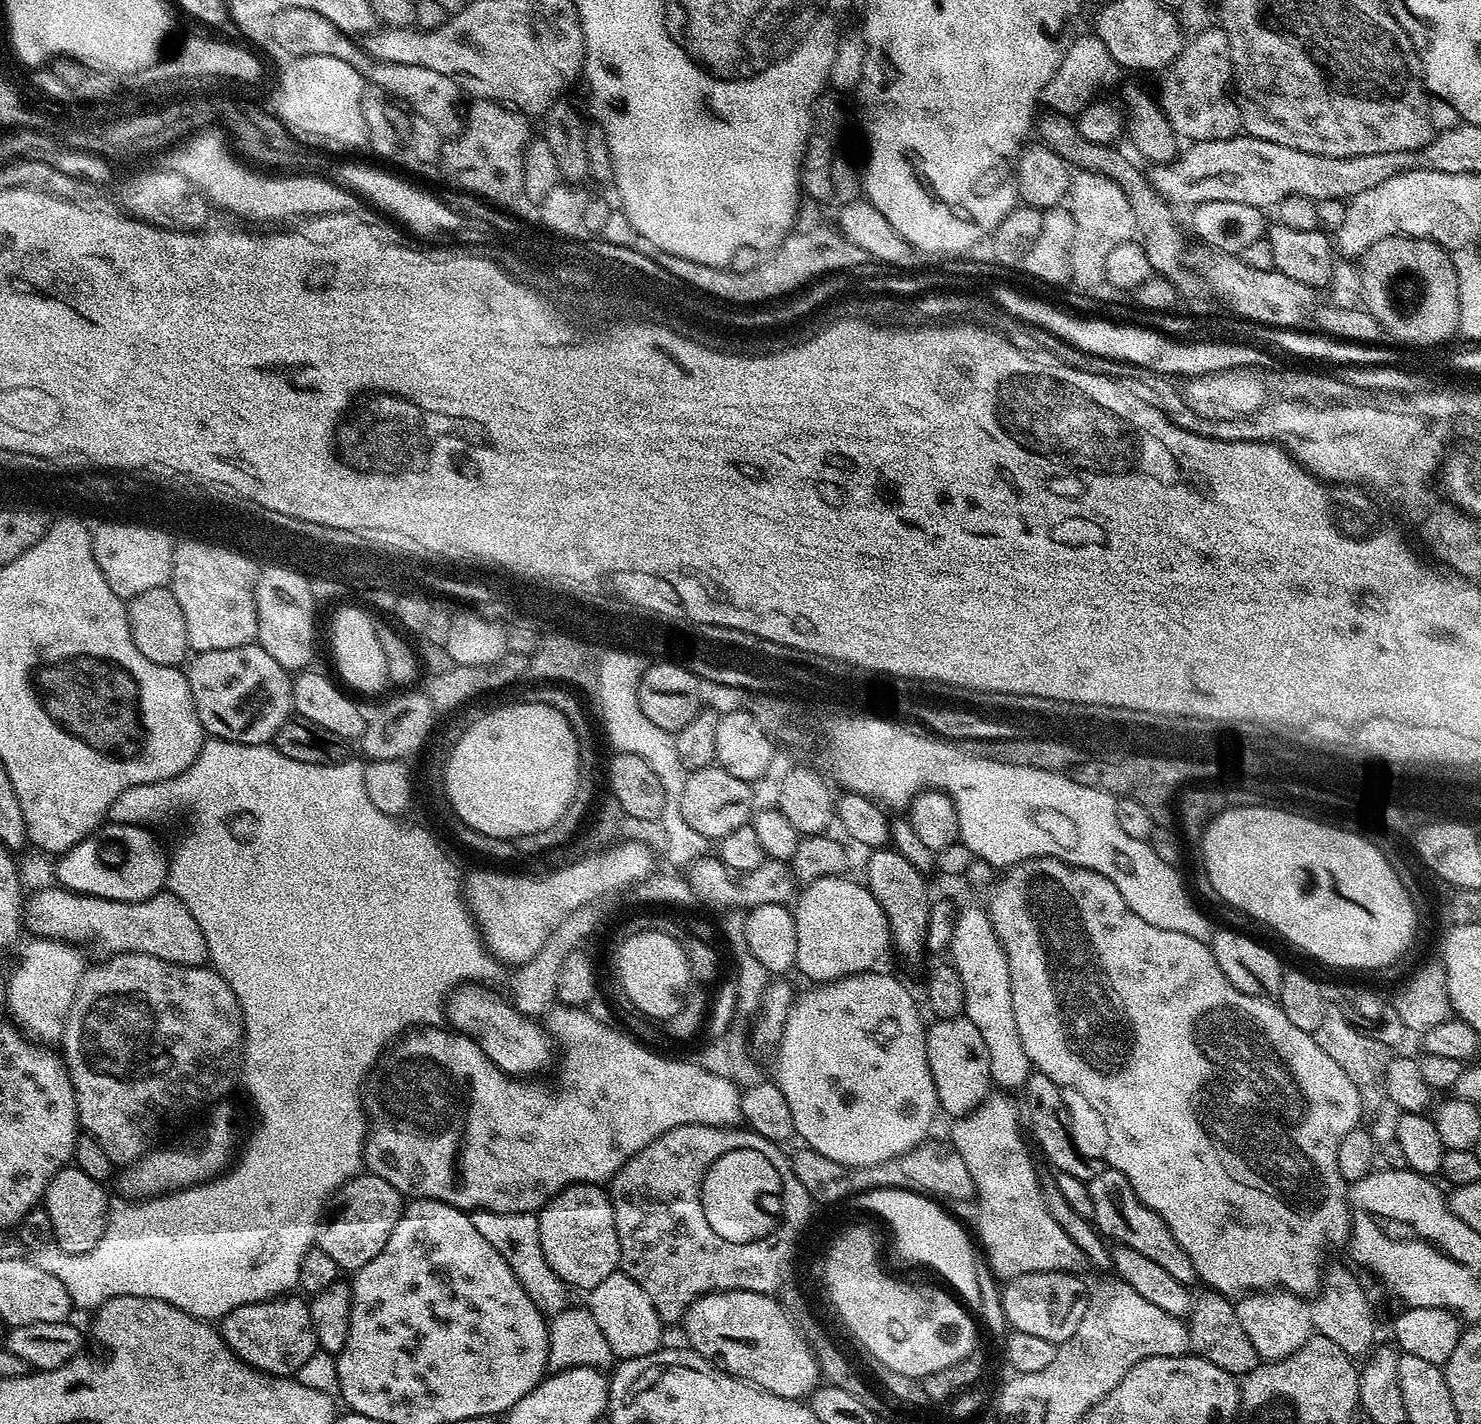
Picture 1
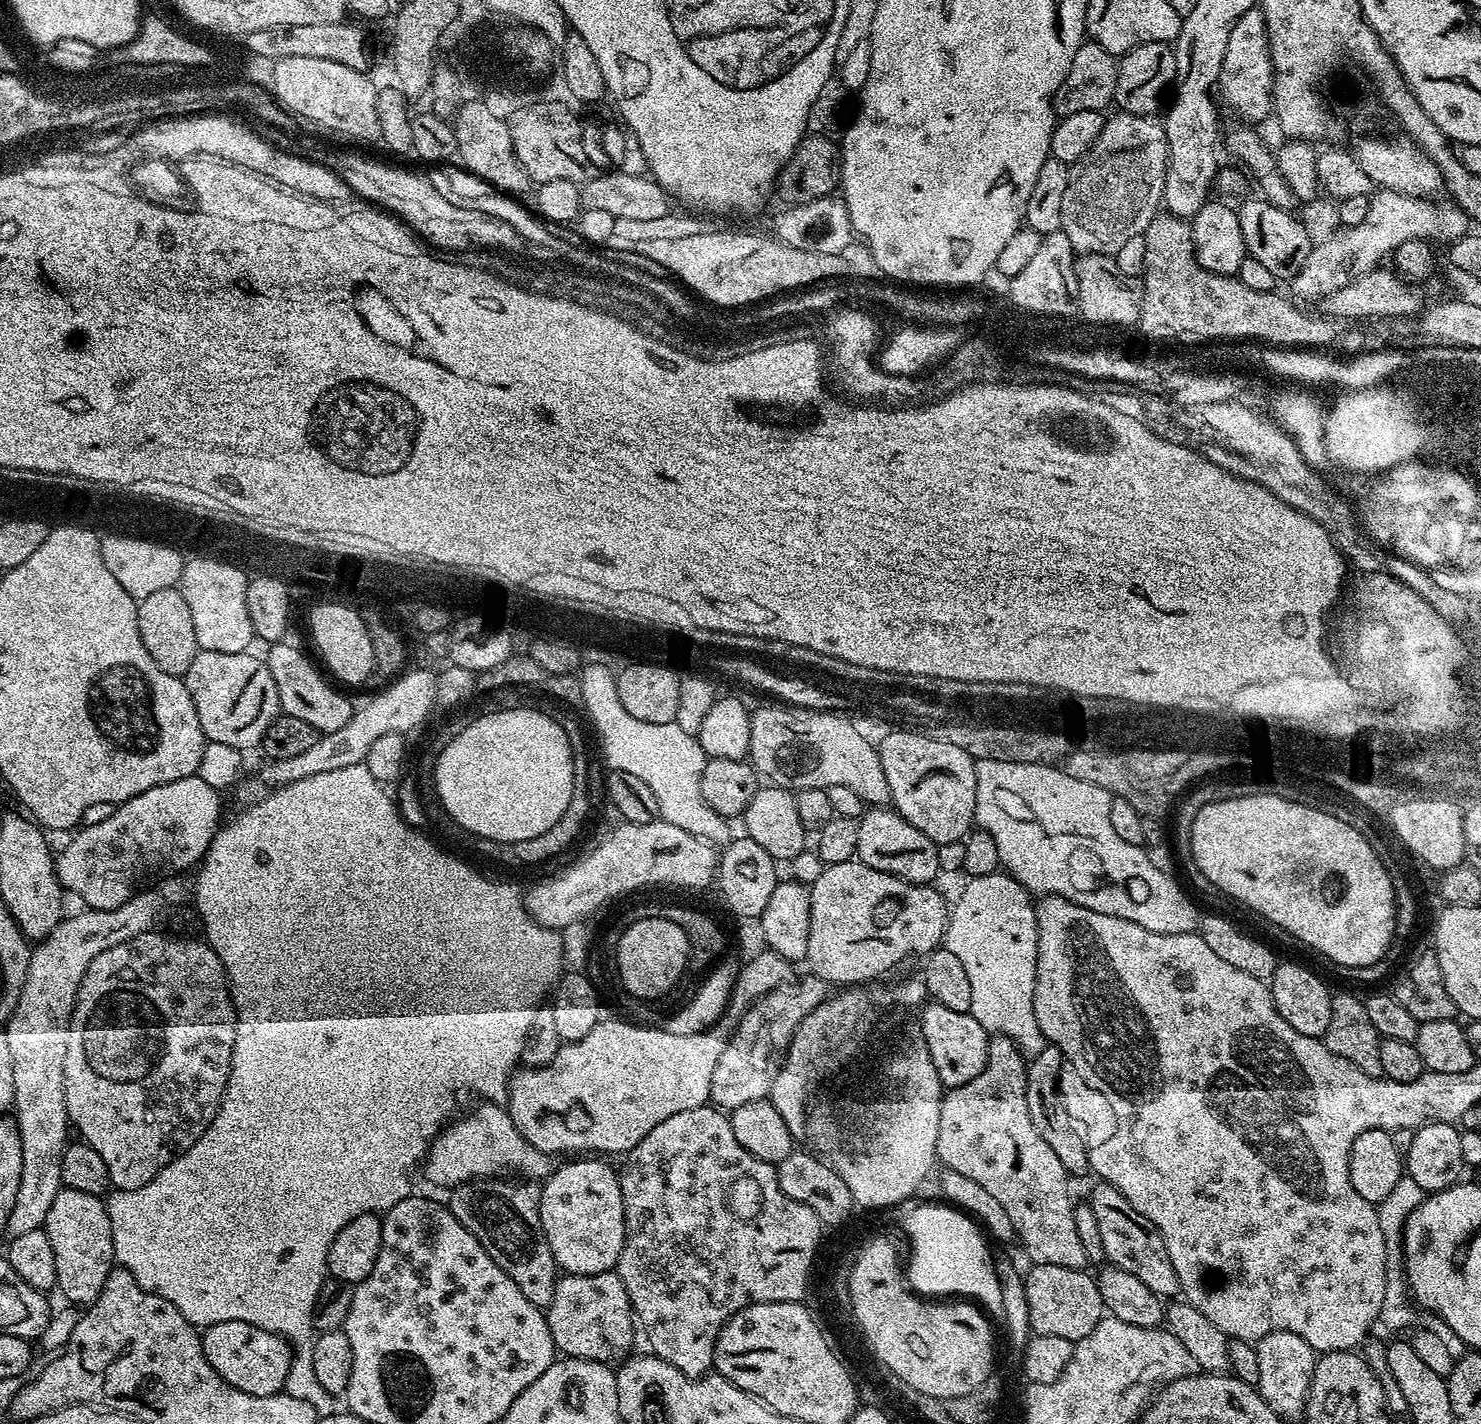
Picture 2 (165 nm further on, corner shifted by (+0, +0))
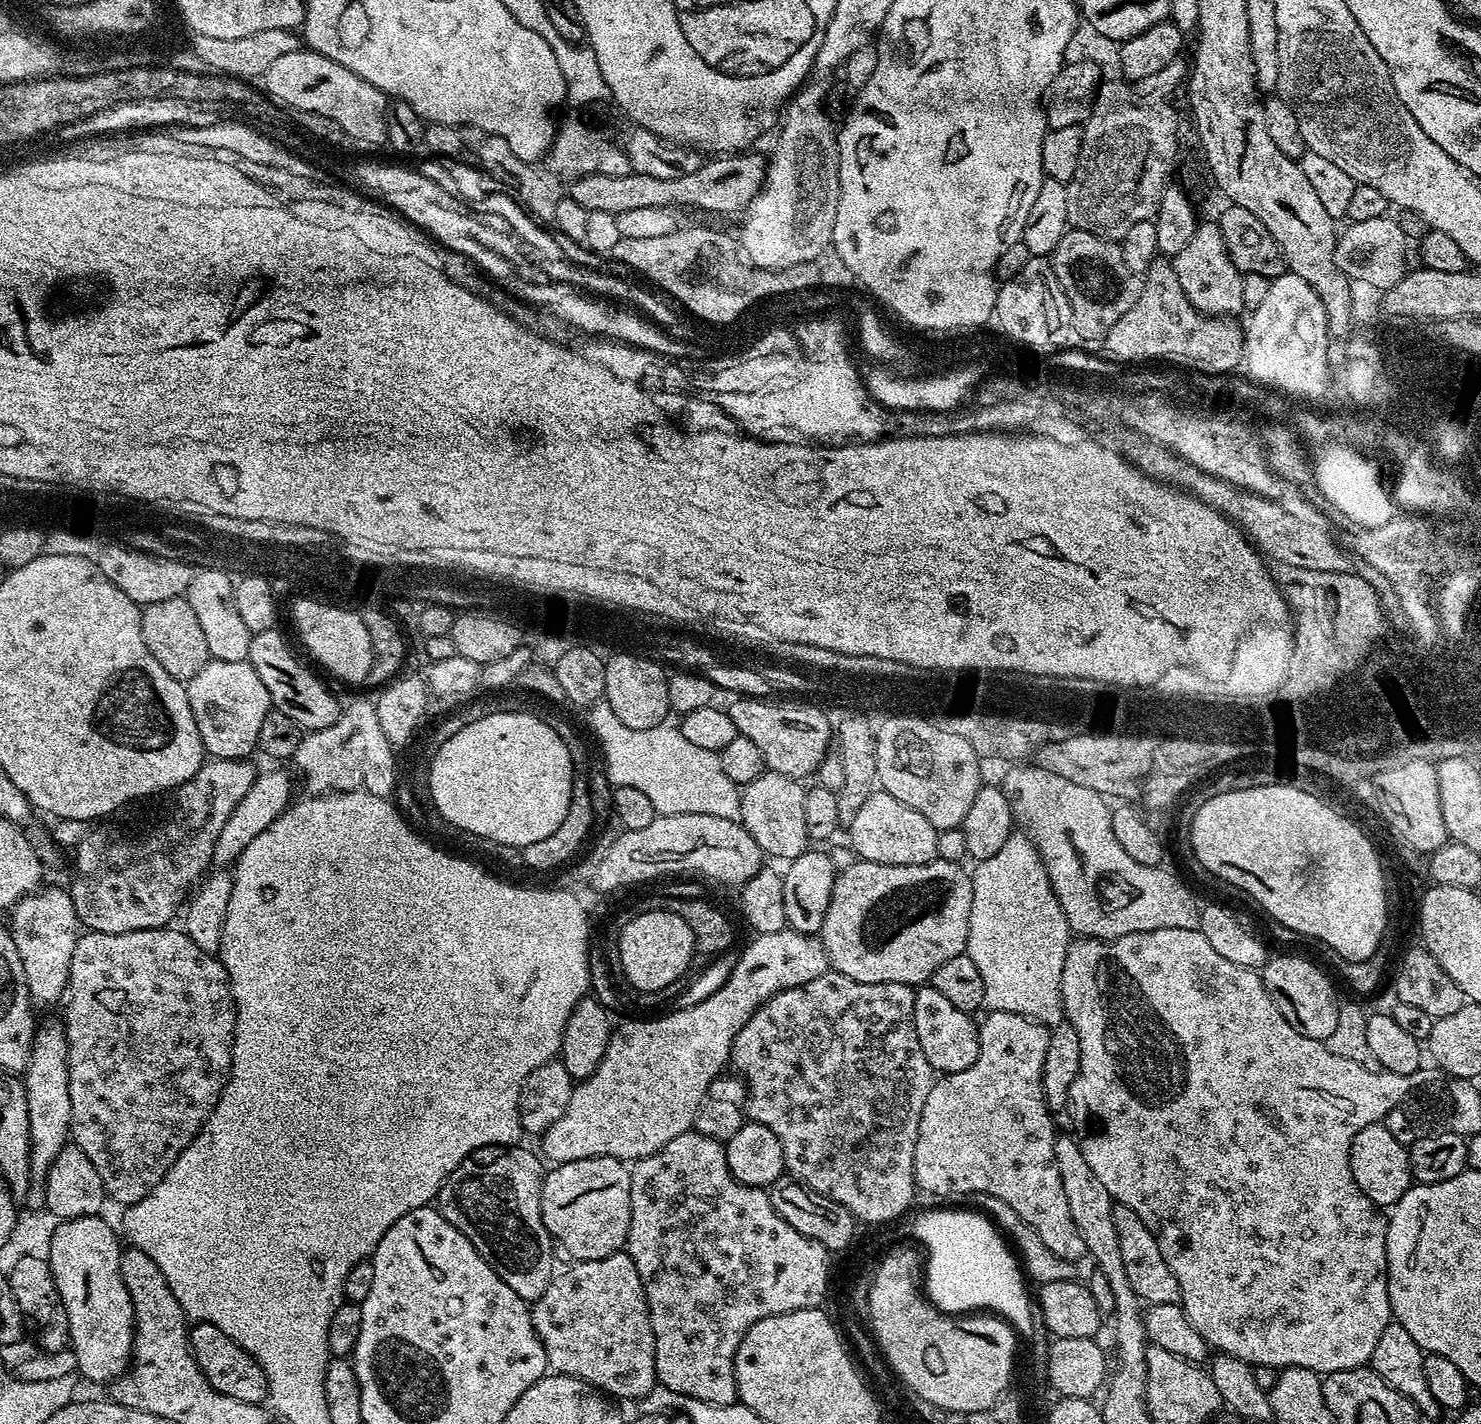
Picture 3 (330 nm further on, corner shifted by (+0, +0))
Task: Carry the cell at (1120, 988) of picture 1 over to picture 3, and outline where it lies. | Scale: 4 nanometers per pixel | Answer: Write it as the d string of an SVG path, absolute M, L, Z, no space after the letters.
M1159 928L1149 932L1126 934L1113 941L1093 940L1091 938L1073 939L1068 946L1066 966L1062 966L1060 997L1064 1003L1064 1015L1067 1023L1072 1024L1078 1030L1078 1042L1082 1042L1081 1064L1084 1065L1084 1080L1087 1089L1100 1095L1100 1101L1106 1106L1104 1108L1106 1112L1118 1114L1118 1110L1124 1110L1126 1112L1124 1120L1128 1120L1128 1124L1132 1124L1132 1126L1128 1126L1128 1134L1126 1134L1126 1138L1128 1138L1128 1148L1124 1150L1126 1156L1122 1158L1122 1156L1116 1156L1116 1150L1106 1150L1106 1158L1108 1158L1108 1154L1114 1154L1114 1156L1110 1156L1108 1160L1098 1158L1096 1162L1092 1162L1090 1170L1094 1170L1094 1174L1102 1181L1102 1186L1106 1186L1106 1190L1112 1195L1113 1201L1116 1204L1125 1204L1130 1210L1134 1210L1134 1214L1138 1214L1138 1218L1142 1218L1144 1225L1154 1234L1154 1238L1158 1242L1158 1250L1162 1250L1162 1258L1166 1258L1166 1266L1170 1266L1170 1270L1174 1270L1174 1278L1178 1278L1180 1304L1184 1313L1190 1318L1194 1330L1198 1330L1198 1334L1202 1334L1204 1341L1217 1353L1228 1353L1234 1358L1244 1360L1251 1366L1261 1364L1262 1366L1274 1366L1277 1370L1281 1368L1305 1368L1321 1374L1365 1367L1371 1361L1374 1346L1378 1346L1378 1338L1382 1338L1382 1330L1386 1330L1386 1326L1393 1323L1392 1307L1388 1297L1388 1255L1386 1254L1388 1222L1385 1213L1377 1205L1372 1204L1370 1198L1366 1198L1366 1194L1362 1194L1362 1190L1358 1190L1358 1182L1354 1182L1351 1172L1342 1170L1342 1165L1345 1163L1349 1150L1352 1149L1352 1143L1357 1134L1366 1130L1366 1126L1381 1123L1388 1111L1399 1109L1404 1104L1405 1097L1409 1094L1409 1085L1413 1086L1433 1080L1433 1069L1428 1066L1421 1066L1418 1071L1410 1074L1407 1078L1402 1074L1383 1070L1371 1072L1366 1070L1366 1066L1358 1066L1358 1062L1350 1062L1350 1058L1338 1058L1338 1054L1331 1052L1325 1041L1306 1038L1306 1034L1298 1034L1298 1030L1294 1030L1294 1026L1290 1026L1290 1022L1286 1022L1286 1018L1282 1018L1278 1006L1274 1006L1261 973L1251 968L1234 966L1234 962L1222 958L1222 954L1217 954L1211 948L1210 942L1206 942L1206 938L1199 928Z

